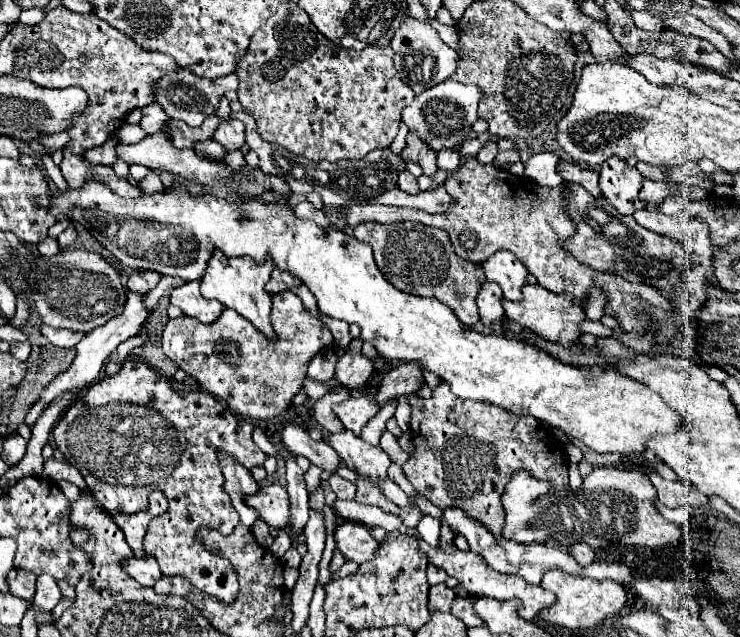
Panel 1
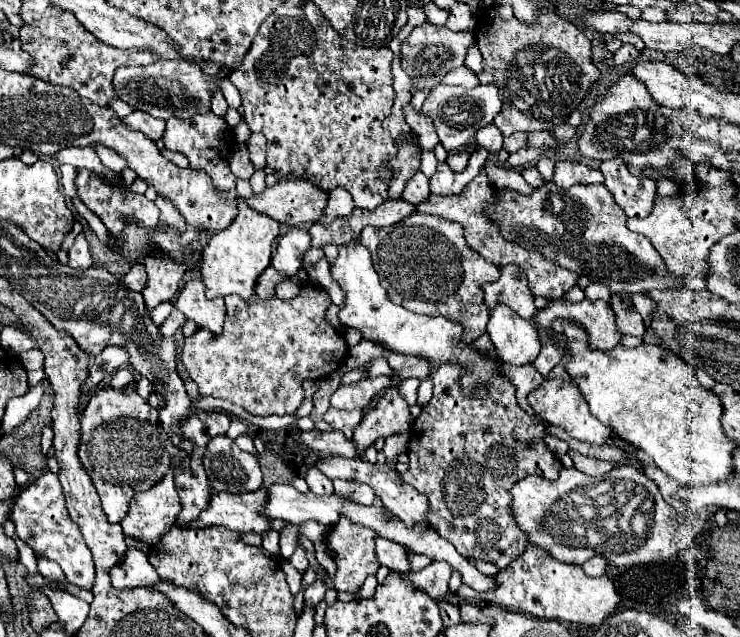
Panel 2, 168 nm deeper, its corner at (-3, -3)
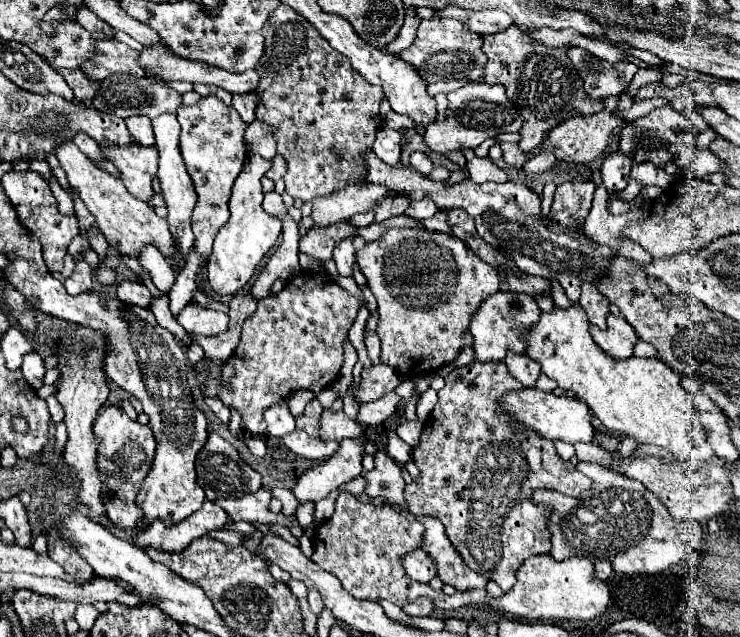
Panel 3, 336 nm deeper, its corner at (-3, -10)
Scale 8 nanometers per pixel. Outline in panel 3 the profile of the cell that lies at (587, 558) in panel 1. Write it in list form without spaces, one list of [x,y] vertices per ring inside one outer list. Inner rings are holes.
[[[598,558],[594,562],[594,568],[596,568],[596,578],[598,580],[606,580],[612,574],[612,564],[608,560],[604,560],[604,558]]]

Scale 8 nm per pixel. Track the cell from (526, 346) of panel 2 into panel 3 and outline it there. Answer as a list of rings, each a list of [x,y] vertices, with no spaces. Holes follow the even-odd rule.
[[[508,354],[508,358],[504,360],[508,366],[508,372],[518,378],[518,382],[524,384],[524,388],[534,388],[536,380],[540,376],[540,364],[532,362],[526,354],[518,356],[518,354]]]

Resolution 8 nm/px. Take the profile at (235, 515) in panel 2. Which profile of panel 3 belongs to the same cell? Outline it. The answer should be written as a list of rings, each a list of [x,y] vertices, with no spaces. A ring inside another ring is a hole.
[[[206,500],[196,514],[188,516],[184,522],[176,526],[164,526],[164,522],[152,522],[152,526],[146,526],[134,536],[132,544],[142,546],[142,550],[162,548],[168,552],[176,552],[184,550],[184,546],[188,546],[192,540],[206,536],[206,532],[224,528],[228,522],[230,522],[228,514],[216,502]]]

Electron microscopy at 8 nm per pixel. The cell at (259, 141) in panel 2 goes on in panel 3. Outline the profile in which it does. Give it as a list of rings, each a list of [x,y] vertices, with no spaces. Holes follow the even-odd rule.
[[[276,156],[276,158],[272,160],[272,168],[268,170],[268,178],[276,182],[276,180],[280,180],[284,174],[286,174],[286,162],[284,162],[282,156]]]

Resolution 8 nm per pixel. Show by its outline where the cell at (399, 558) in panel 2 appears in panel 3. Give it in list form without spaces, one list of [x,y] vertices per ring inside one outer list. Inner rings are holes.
[[[414,550],[404,558],[404,570],[408,576],[416,582],[428,584],[432,578],[436,578],[436,562],[424,554],[424,550]]]

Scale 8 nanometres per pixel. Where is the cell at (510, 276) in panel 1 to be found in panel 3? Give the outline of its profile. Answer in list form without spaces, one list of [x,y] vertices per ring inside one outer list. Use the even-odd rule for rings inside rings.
[[[496,292],[492,298],[482,302],[480,310],[474,314],[470,324],[470,334],[474,338],[474,362],[502,362],[508,352],[524,354],[526,344],[522,342],[524,332],[538,320],[540,308],[528,294],[516,294],[516,292]],[[514,302],[520,304],[520,310],[512,308]]]

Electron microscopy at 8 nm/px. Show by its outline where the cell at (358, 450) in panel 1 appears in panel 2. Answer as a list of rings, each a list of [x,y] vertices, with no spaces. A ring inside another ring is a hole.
[[[340,431],[332,433],[302,433],[302,441],[318,453],[326,455],[340,455],[340,457],[350,457],[356,459],[356,443],[346,439],[346,435],[340,435]]]

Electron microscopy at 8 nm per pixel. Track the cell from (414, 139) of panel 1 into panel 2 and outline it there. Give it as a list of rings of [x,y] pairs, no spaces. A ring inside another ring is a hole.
[[[410,105],[404,107],[404,115],[406,115],[406,123],[418,137],[418,145],[426,151],[434,151],[434,147],[438,145],[438,135],[434,131],[432,121],[426,115],[414,111]]]

